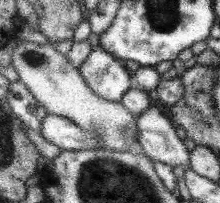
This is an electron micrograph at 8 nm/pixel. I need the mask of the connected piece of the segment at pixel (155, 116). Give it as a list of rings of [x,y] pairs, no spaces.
[[[148,105],[135,122],[137,142],[146,157],[171,167],[182,165],[188,168],[189,152],[174,132],[172,120],[154,105]]]

